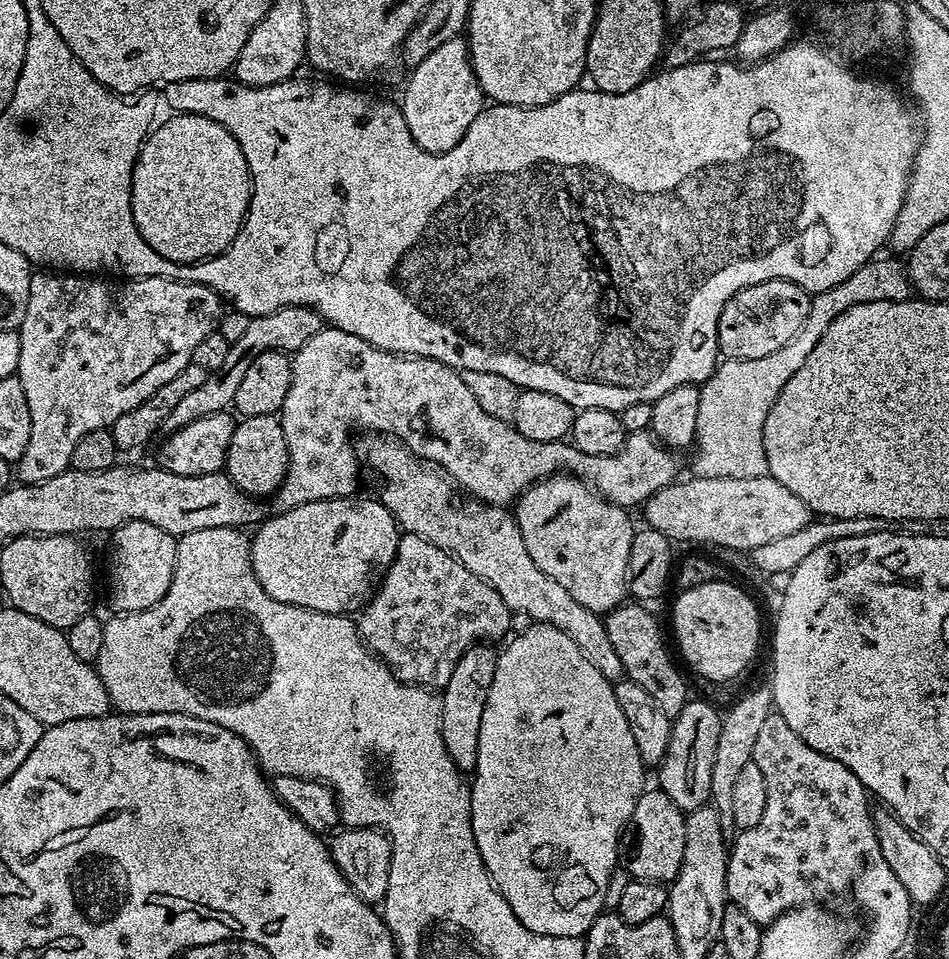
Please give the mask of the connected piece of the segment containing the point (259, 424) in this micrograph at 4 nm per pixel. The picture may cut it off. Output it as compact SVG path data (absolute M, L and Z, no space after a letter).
M275 415L243 417L234 430L234 438L230 438L224 468L226 475L244 491L245 496L268 498L277 492L288 472L286 434L282 434L279 419Z

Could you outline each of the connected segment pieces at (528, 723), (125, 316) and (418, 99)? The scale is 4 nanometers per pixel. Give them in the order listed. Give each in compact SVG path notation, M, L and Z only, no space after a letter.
M532 622L528 628L517 631L508 642L504 652L502 648L497 655L494 682L490 686L490 694L482 710L482 726L478 734L478 760L474 775L471 777L473 778L472 788L470 784L474 842L478 846L478 854L482 854L482 862L493 884L502 894L502 898L510 902L510 910L514 910L518 922L522 922L526 930L534 930L538 934L550 934L551 936L583 937L604 908L608 879L612 869L618 864L616 847L620 844L620 831L623 828L625 831L629 827L634 814L634 806L645 787L646 765L640 761L638 746L634 746L630 726L626 726L626 714L622 714L622 706L618 706L613 681L598 674L598 670L590 666L590 661L582 658L582 650L574 646L574 638L570 638L570 634L558 630L558 626Z
M40 270L33 275L30 282L30 302L26 302L26 318L22 318L18 329L22 342L22 354L18 375L22 382L22 390L30 406L30 442L26 442L26 454L18 461L20 468L20 484L41 484L58 474L69 471L74 454L74 446L82 439L82 434L90 434L90 430L99 428L111 429L112 423L126 410L134 410L134 406L142 406L158 386L170 382L178 370L182 370L192 362L194 346L206 338L218 324L222 315L222 301L214 290L201 284L189 284L187 280L171 280L165 276L141 276L124 278L117 282L112 278L93 278L88 274L57 274L52 270Z
M462 38L444 40L409 72L412 73L409 74L408 85L404 88L402 111L414 142L418 142L418 146L427 152L445 152L458 146L470 122L478 118L486 104L485 94L476 81L468 57L467 41Z

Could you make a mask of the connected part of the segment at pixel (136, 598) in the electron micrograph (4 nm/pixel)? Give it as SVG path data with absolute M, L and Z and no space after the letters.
M144 519L128 520L111 535L108 598L115 613L128 615L149 609L170 588L177 558L177 537Z

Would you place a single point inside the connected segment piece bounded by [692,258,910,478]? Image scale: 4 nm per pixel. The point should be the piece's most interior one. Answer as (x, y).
(733, 404)

